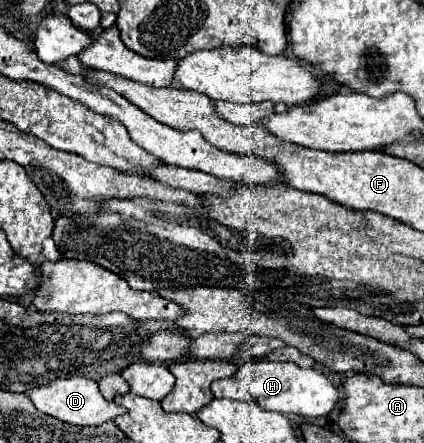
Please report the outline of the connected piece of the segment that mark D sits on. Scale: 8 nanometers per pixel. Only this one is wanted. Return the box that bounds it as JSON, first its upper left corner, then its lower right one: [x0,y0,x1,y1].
[30,377,124,427]

